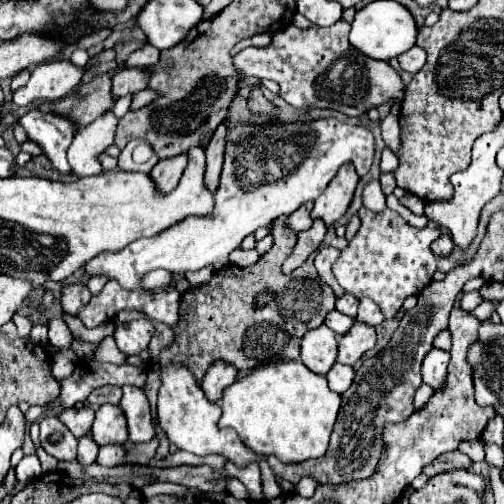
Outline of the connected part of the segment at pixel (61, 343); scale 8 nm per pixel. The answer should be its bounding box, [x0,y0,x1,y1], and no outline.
[48,319,72,349]

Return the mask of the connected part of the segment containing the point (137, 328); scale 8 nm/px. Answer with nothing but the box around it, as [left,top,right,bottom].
[114,319,154,355]

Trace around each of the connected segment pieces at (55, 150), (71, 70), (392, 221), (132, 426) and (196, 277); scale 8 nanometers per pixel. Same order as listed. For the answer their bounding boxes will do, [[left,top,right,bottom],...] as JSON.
[[20,109,76,173],[14,59,84,105],[332,207,442,319],[120,387,154,443],[184,266,214,287]]

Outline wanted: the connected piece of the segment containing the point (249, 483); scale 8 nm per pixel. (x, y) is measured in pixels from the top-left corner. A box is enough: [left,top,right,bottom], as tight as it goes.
[224,461,262,501]

